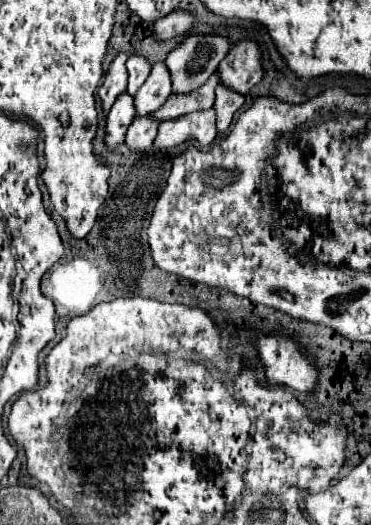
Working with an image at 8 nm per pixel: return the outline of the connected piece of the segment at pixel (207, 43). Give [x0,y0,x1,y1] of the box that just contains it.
[165,33,231,91]

